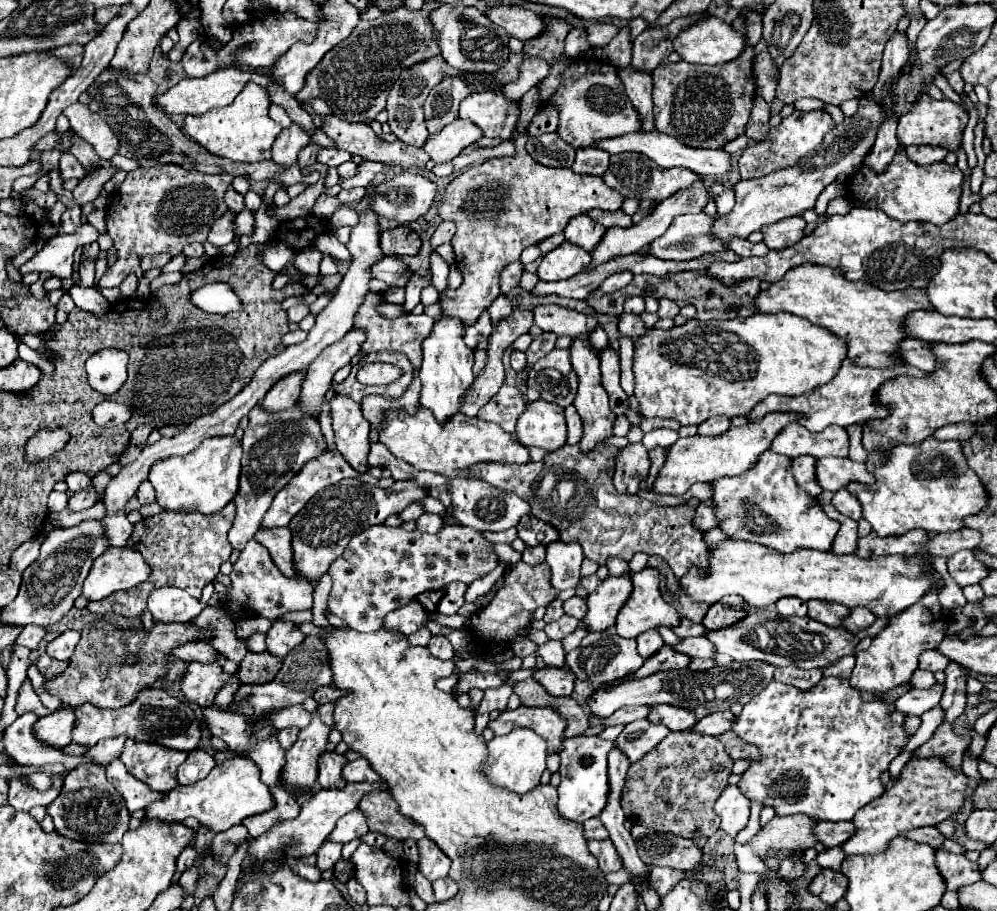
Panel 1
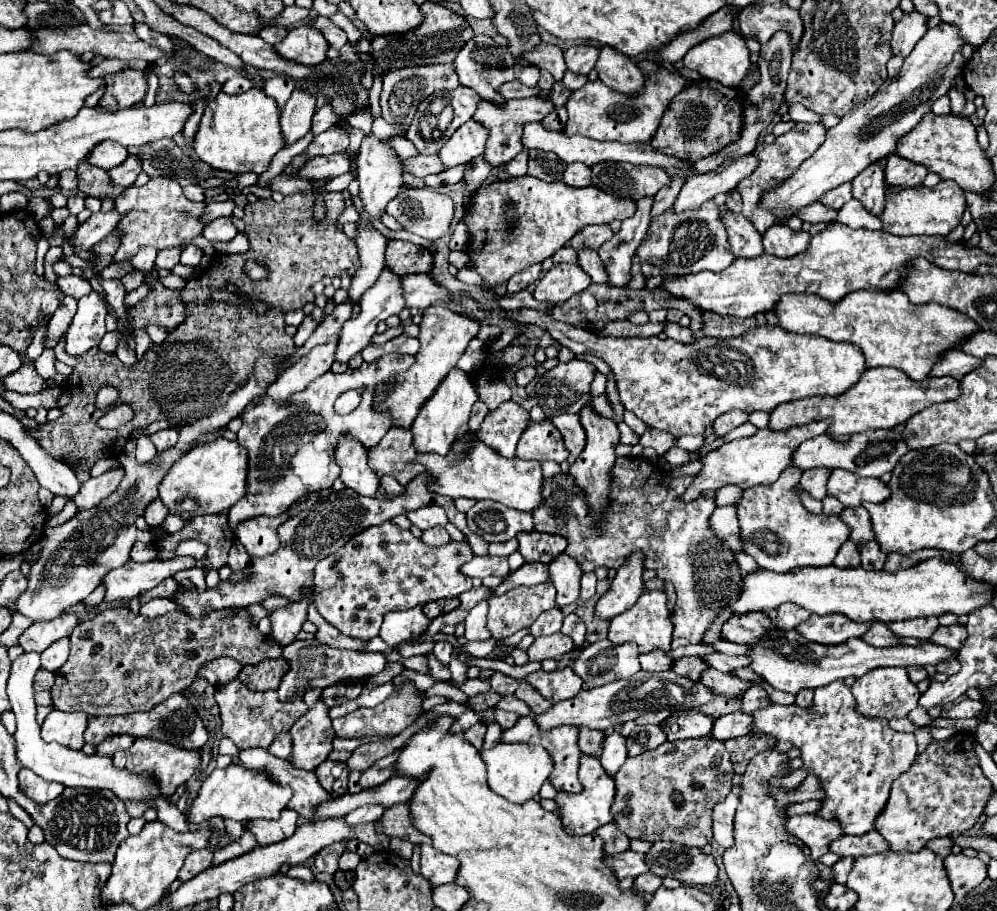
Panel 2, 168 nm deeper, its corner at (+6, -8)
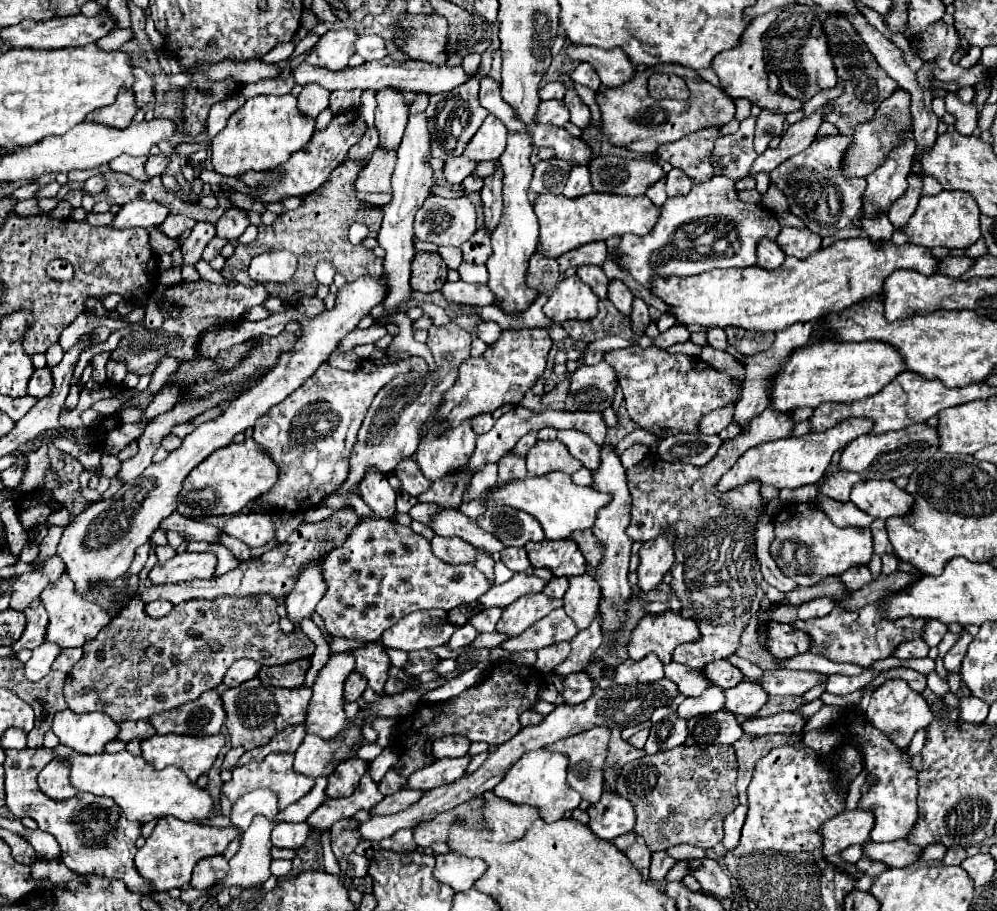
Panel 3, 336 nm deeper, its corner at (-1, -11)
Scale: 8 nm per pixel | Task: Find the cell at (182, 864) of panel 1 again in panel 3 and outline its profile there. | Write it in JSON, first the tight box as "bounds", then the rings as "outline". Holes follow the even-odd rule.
{"bounds":[191,855,229,891],"outline":[[[223,855],[217,857],[205,857],[201,859],[191,875],[191,887],[203,891],[207,887],[211,887],[213,883],[221,881],[225,877],[225,873],[229,871],[229,863]]]}

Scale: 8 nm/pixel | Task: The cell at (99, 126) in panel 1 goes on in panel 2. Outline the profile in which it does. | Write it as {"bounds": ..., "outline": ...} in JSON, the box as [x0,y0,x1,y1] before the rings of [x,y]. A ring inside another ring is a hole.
{"bounds":[88,142,128,170],"outline":[[[100,142],[94,148],[94,154],[90,154],[88,162],[92,166],[104,168],[104,170],[112,170],[112,168],[120,166],[126,158],[128,158],[128,152],[126,152],[124,146],[118,146],[116,142]]]}

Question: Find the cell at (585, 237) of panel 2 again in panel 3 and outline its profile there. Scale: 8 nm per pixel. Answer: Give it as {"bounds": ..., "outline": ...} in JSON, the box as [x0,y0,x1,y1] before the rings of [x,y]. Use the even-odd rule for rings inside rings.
{"bounds":[557,241,607,273],"outline":[[[593,241],[593,243],[587,243],[587,245],[581,245],[581,247],[573,249],[571,253],[561,255],[557,261],[559,261],[561,273],[563,273],[569,267],[603,265],[605,259],[607,259],[607,245],[601,243],[601,241]]]}

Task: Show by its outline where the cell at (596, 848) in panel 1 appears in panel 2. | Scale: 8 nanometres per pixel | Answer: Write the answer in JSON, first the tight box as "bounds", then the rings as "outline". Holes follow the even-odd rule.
{"bounds":[606,850,650,880],"outline":[[[630,850],[630,854],[618,854],[618,858],[606,856],[606,866],[610,866],[614,870],[618,880],[622,880],[626,876],[636,878],[636,876],[650,870],[648,864],[644,862],[644,854],[636,854],[632,850]]]}

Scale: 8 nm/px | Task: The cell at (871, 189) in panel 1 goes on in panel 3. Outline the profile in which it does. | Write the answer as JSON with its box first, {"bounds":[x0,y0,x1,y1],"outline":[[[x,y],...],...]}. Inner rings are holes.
{"bounds":[903,191,981,249],"outline":[[[941,191],[939,195],[921,197],[909,225],[905,225],[903,233],[909,237],[911,243],[923,247],[949,247],[949,249],[963,249],[973,245],[981,237],[979,229],[979,207],[971,193],[965,191]]]}

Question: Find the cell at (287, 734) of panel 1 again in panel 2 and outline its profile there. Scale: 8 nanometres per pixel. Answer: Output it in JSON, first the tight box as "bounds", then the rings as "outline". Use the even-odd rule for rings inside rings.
{"bounds":[268,732,292,758],"outline":[[[282,732],[274,738],[274,742],[268,746],[268,752],[276,758],[288,758],[292,752],[292,738],[288,732]]]}

